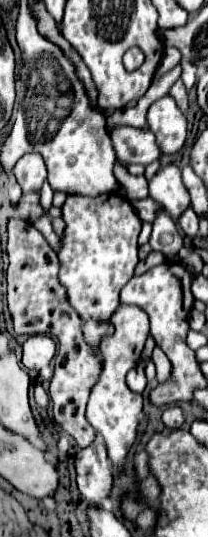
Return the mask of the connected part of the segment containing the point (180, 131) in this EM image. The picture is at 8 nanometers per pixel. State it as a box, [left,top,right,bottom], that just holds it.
[147,95,187,155]

